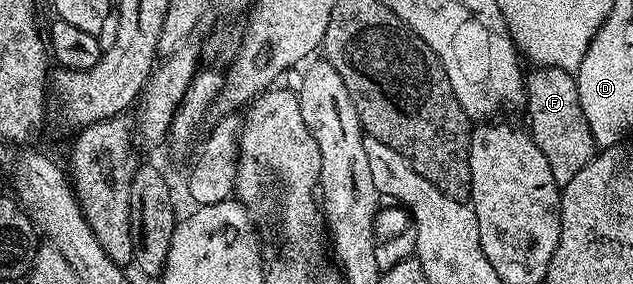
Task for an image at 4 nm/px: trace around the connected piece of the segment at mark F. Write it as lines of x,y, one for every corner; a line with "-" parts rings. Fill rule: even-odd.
541,66
532,71
526,75
525,109
531,120
529,133
537,148
545,152
549,172
553,172
553,180
562,188
595,157
597,147
582,112
576,75
556,66

